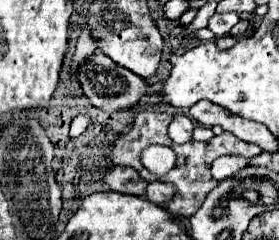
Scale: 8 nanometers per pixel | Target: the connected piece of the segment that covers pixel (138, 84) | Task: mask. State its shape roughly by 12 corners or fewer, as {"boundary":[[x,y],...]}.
{"boundary":[[95,53],[77,69],[89,103],[131,109],[147,95],[143,77]]}

